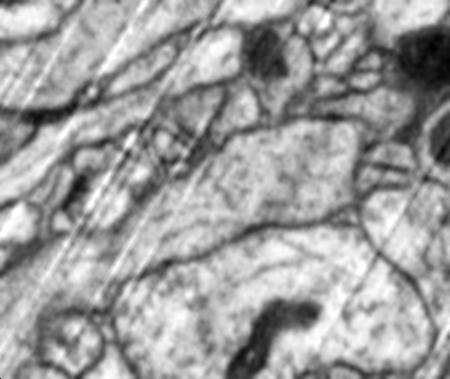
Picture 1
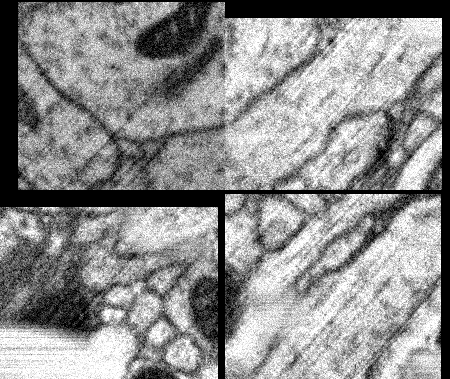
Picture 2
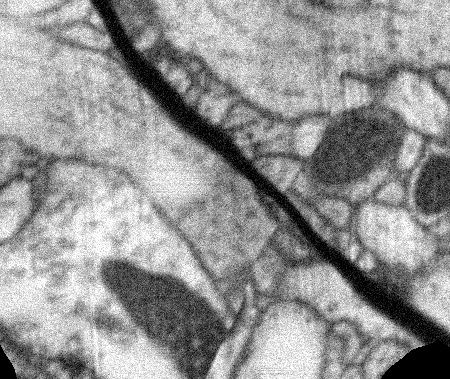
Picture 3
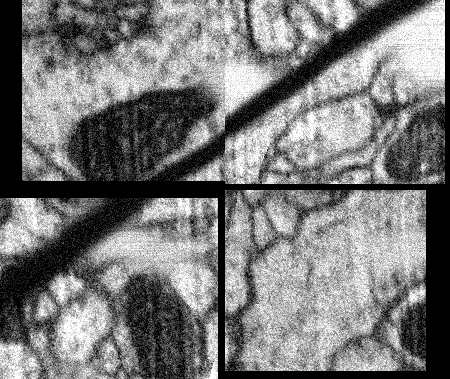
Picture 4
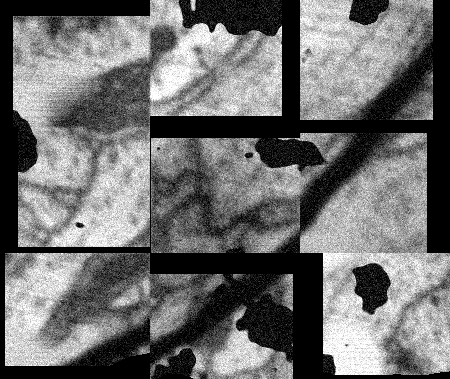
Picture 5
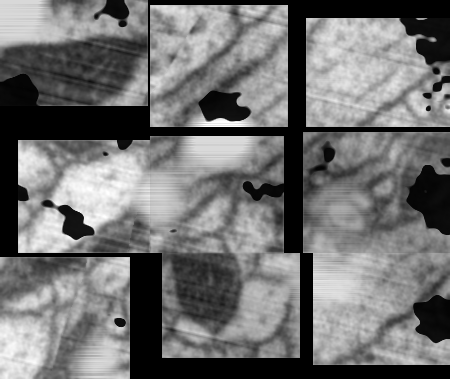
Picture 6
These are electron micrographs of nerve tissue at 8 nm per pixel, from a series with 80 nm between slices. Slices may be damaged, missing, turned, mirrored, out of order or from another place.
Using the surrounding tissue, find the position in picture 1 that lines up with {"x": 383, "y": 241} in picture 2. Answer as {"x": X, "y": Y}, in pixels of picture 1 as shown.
{"x": 91, "y": 78}

